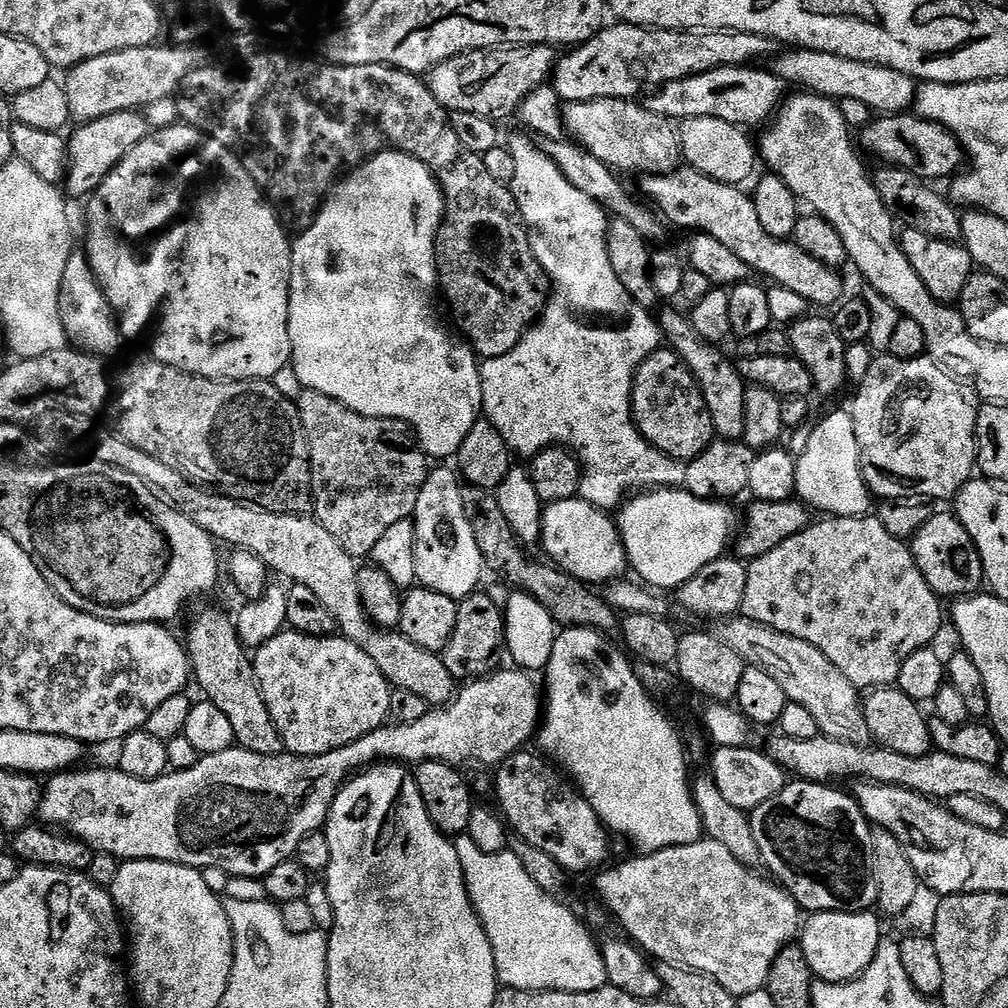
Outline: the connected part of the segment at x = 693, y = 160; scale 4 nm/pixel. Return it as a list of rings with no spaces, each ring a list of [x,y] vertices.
[[[690,118],[679,125],[678,131],[682,160],[687,167],[714,178],[719,184],[740,186],[745,183],[743,180],[753,179],[758,148],[741,125],[722,122],[722,118]]]

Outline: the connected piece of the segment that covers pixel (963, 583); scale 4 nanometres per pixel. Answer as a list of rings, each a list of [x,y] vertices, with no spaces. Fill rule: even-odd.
[[[951,511],[933,514],[930,522],[926,522],[926,526],[922,526],[922,530],[912,537],[910,547],[918,570],[937,596],[967,598],[981,591],[985,583],[984,567],[976,552],[976,543],[970,538],[966,526],[962,526],[962,522]]]

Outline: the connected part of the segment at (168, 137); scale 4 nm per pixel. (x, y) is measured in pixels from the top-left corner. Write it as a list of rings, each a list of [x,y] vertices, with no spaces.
[[[177,122],[170,128],[153,131],[145,140],[138,142],[130,154],[110,170],[106,182],[87,201],[88,207],[88,261],[94,270],[96,280],[102,286],[113,312],[118,314],[120,335],[125,341],[136,340],[152,324],[152,319],[160,312],[160,329],[152,340],[150,355],[166,366],[174,366],[183,372],[189,372],[211,380],[272,380],[283,367],[290,364],[292,343],[290,342],[290,274],[292,273],[292,240],[284,233],[285,225],[275,208],[268,203],[260,187],[250,178],[244,168],[241,157],[233,154],[223,144],[218,143],[189,128],[183,122]]]

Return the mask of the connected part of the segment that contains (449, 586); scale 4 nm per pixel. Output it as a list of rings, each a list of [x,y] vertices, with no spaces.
[[[448,466],[436,467],[429,471],[414,513],[418,562],[416,578],[419,587],[438,590],[438,594],[446,594],[459,602],[481,587],[480,579],[486,576],[486,569],[470,518],[466,518],[461,477],[453,469],[452,473],[444,468]]]

